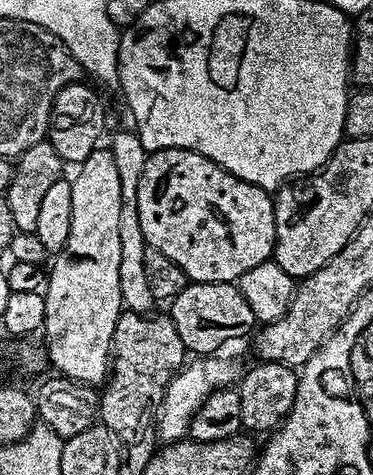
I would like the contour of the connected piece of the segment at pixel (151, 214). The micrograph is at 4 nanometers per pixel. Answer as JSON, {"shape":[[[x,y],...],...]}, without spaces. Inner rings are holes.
{"shape":[[[171,147],[151,152],[146,161],[146,169],[142,169],[142,181],[138,181],[138,225],[142,225],[142,237],[149,247],[158,249],[164,256],[170,257],[170,261],[174,261],[174,265],[178,265],[178,269],[186,273],[189,281],[193,283],[236,283],[248,269],[253,269],[273,258],[276,245],[273,202],[273,196],[269,192],[263,191],[258,185],[250,185],[250,181],[242,181],[234,177],[234,173],[222,169],[214,161],[199,155],[197,151]]]}

